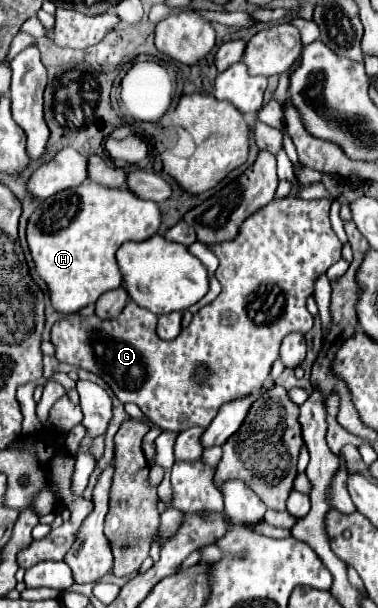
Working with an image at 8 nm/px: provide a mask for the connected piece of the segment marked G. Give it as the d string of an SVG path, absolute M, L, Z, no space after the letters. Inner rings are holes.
M292 195L286 199L274 199L242 223L234 241L210 245L220 259L220 267L214 277L220 281L222 293L210 305L202 307L174 341L162 341L156 335L156 315L130 301L128 307L112 321L98 321L96 315L66 315L58 319L52 327L56 359L102 377L122 403L136 403L148 421L160 429L186 431L196 425L208 427L224 403L252 395L268 381L270 367L276 361L280 343L288 333L306 334L312 328L314 317L306 307L306 299L314 291L316 277L342 255L342 243L332 231L328 211L330 201L326 199L304 201ZM198 369L206 371L202 383L196 381Z

